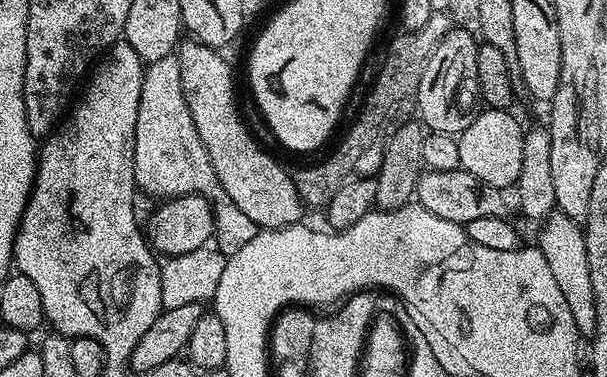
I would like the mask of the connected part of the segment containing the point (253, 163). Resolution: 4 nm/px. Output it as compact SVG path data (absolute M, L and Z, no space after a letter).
M188 38L179 43L176 55L181 69L182 90L186 97L186 104L190 110L190 116L194 119L194 126L198 129L199 139L206 148L214 165L215 175L222 184L223 190L230 196L234 204L241 209L250 220L254 220L256 226L261 229L280 229L291 226L301 221L300 213L306 210L303 202L297 194L296 181L268 154L266 154L244 127L240 120L240 114L236 108L234 98L234 78L229 64L219 55L215 47L202 45L196 39Z

